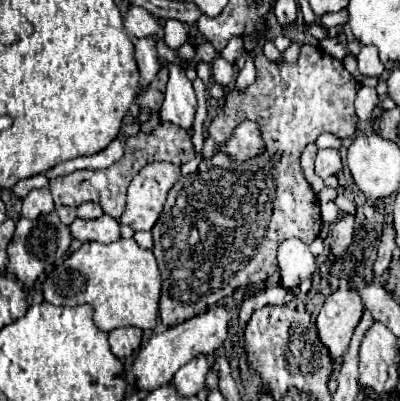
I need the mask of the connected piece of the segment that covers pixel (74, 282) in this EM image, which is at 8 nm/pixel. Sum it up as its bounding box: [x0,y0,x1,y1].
[43,238,161,332]

